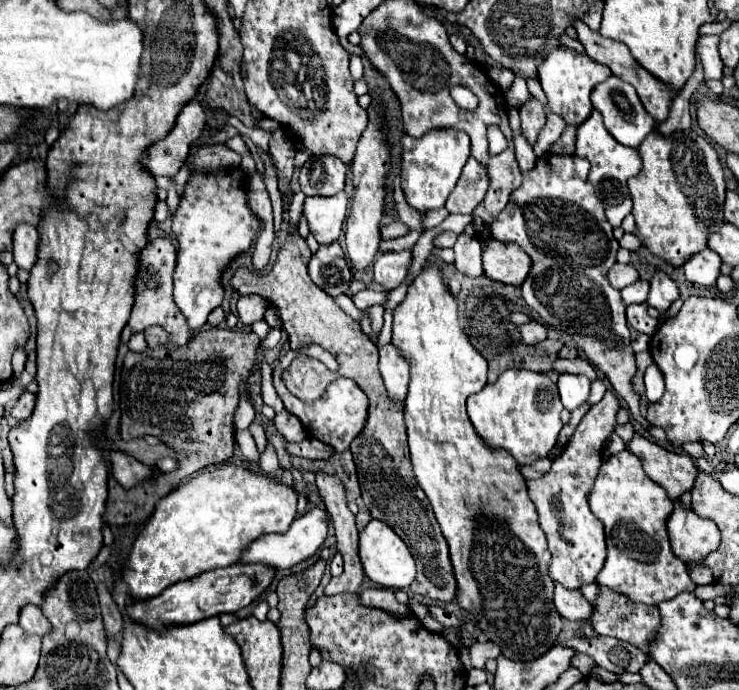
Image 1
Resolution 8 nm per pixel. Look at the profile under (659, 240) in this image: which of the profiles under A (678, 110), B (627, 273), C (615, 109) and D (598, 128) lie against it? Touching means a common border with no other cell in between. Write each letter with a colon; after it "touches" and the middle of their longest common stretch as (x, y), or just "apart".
A: touches (671, 134)
B: apart
C: touches (645, 136)
D: touches (632, 177)

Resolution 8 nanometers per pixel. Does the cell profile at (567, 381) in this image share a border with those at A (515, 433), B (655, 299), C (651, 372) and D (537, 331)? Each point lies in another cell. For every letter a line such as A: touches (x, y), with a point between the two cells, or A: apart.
A: touches (559, 395)
B: apart
C: apart
D: apart

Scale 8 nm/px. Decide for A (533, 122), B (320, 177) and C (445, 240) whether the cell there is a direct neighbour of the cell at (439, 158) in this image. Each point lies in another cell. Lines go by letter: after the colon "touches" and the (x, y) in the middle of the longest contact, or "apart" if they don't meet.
A: apart
B: apart
C: apart

